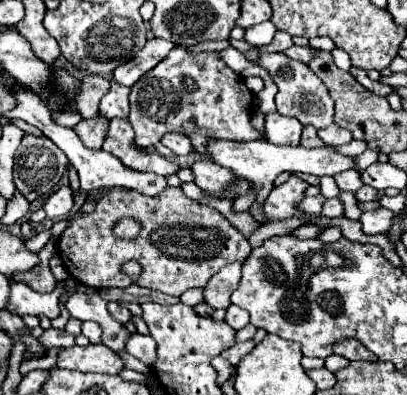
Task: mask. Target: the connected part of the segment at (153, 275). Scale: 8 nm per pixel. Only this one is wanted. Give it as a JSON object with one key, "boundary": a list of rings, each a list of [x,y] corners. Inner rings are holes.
{"boundary":[[[169,187],[169,191],[165,191],[165,195],[161,195],[161,199],[137,195],[135,191],[127,191],[127,189],[111,189],[109,195],[99,199],[99,203],[91,215],[83,217],[79,213],[71,213],[71,225],[61,233],[61,239],[59,239],[61,259],[63,259],[69,275],[75,281],[79,281],[87,287],[93,287],[93,289],[109,289],[109,287],[125,289],[125,287],[137,283],[139,287],[155,289],[155,291],[161,291],[161,293],[167,293],[173,297],[181,297],[187,289],[193,289],[193,287],[203,289],[205,283],[221,267],[235,263],[235,261],[243,263],[249,257],[249,251],[251,251],[251,245],[249,245],[247,237],[243,233],[239,233],[217,209],[191,201],[179,187]],[[119,217],[137,219],[137,223],[141,225],[141,233],[135,239],[115,237],[113,225],[117,223]],[[127,261],[137,261],[141,265],[141,275],[137,279],[133,279],[121,271]]]}

